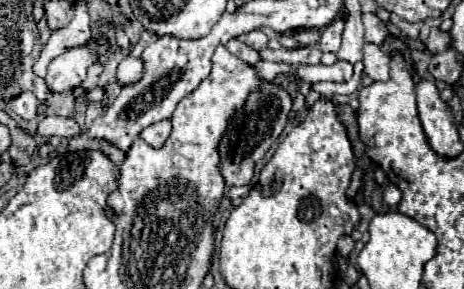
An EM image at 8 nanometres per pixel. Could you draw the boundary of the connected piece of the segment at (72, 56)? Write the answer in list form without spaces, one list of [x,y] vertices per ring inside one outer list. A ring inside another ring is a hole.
[[[101,38],[95,46],[79,46],[71,48],[57,58],[51,60],[47,68],[45,80],[49,82],[49,88],[53,92],[67,92],[71,88],[77,88],[85,80],[87,68],[97,60],[97,54],[105,52],[107,42]]]

